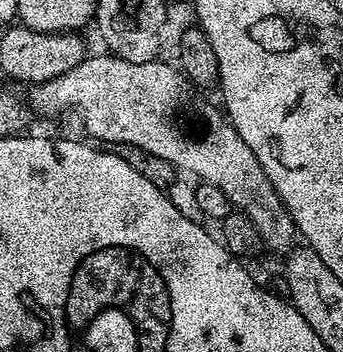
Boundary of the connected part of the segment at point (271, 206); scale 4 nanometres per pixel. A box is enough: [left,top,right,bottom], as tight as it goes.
[27,53,299,249]

